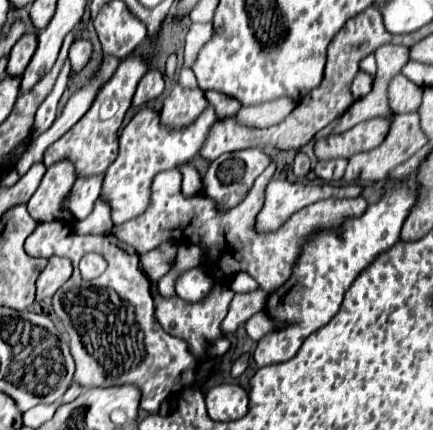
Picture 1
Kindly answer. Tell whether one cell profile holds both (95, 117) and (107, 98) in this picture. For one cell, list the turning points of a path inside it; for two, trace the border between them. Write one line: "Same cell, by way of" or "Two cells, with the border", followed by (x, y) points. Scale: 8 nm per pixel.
Same cell, by way of (97, 105)

